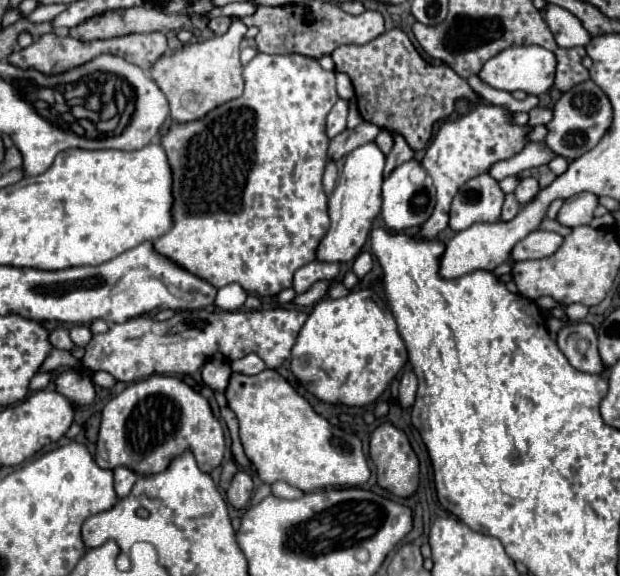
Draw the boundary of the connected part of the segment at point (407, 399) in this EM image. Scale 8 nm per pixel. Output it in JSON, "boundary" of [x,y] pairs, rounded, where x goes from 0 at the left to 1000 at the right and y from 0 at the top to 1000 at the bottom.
{"boundary":[[[655,641],[655,648],[645,658],[642,693],[645,693],[645,707],[665,707],[671,693],[671,651],[665,648],[665,641]]]}

